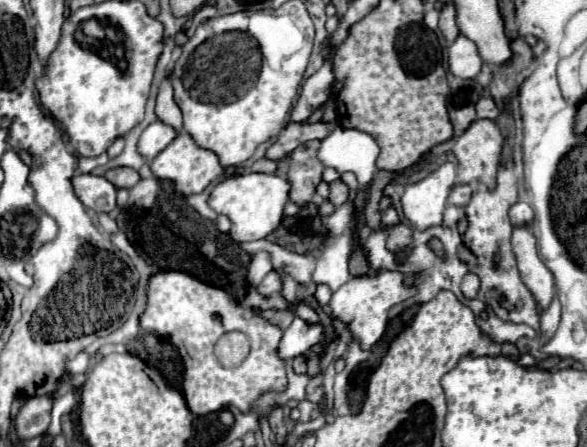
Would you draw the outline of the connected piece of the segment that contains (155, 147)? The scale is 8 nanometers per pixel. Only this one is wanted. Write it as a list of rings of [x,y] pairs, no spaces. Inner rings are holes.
[[[161,121],[151,123],[139,137],[139,153],[151,161],[155,159],[173,139],[177,137],[177,131]]]

